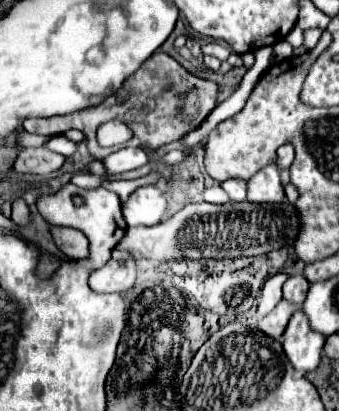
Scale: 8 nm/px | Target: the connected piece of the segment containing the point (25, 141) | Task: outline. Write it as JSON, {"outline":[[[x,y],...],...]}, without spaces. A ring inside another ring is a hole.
{"outline":[[[20,131],[20,145],[22,147],[42,147],[46,141],[50,141],[50,137],[40,137],[40,135],[30,135],[26,131]]]}

